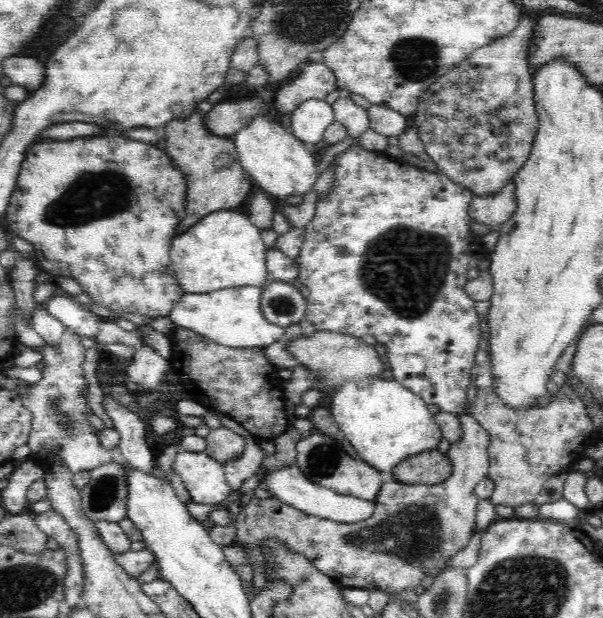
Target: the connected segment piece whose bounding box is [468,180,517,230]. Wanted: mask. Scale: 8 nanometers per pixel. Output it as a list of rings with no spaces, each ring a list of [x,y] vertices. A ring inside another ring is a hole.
[[[512,180],[497,194],[475,197],[469,206],[468,215],[476,222],[492,227],[492,230],[500,230],[514,216],[516,208],[516,190]]]

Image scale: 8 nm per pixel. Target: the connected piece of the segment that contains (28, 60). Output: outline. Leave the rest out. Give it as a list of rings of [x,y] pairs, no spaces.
[[[32,54],[22,55],[22,58],[2,62],[2,76],[10,78],[12,85],[23,86],[31,92],[44,82],[45,63],[32,58]]]

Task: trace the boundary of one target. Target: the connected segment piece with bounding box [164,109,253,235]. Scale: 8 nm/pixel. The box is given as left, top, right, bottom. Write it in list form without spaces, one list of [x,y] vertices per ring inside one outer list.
[[[205,109],[188,118],[167,122],[165,143],[167,156],[175,163],[187,184],[186,216],[175,234],[187,232],[204,216],[218,210],[238,207],[252,192],[253,182],[239,163],[239,154],[232,138],[211,135],[205,127]]]

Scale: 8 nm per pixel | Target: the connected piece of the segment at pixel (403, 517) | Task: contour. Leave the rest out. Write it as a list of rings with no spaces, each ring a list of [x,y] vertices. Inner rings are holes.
[[[462,412],[458,414],[459,421],[462,429],[462,436],[459,441],[452,443],[449,447],[449,451],[447,452],[448,457],[450,457],[451,463],[453,464],[453,472],[450,474],[448,478],[445,478],[441,483],[436,483],[432,485],[420,486],[419,483],[403,483],[402,481],[396,481],[395,479],[386,480],[382,484],[382,488],[380,492],[377,494],[375,498],[375,511],[370,518],[357,522],[357,523],[345,523],[345,522],[336,522],[326,518],[320,518],[318,515],[306,514],[304,511],[300,511],[296,509],[294,506],[290,506],[289,504],[283,503],[282,501],[270,497],[265,499],[258,499],[256,497],[252,497],[251,501],[249,501],[246,505],[241,508],[238,516],[236,516],[235,520],[235,528],[236,528],[236,536],[234,537],[234,544],[248,546],[252,550],[254,547],[259,545],[260,539],[266,539],[268,537],[274,537],[276,541],[282,542],[282,545],[289,546],[290,550],[296,551],[296,553],[304,553],[304,557],[310,558],[310,561],[314,562],[314,565],[318,566],[318,569],[322,571],[322,573],[326,573],[330,575],[330,577],[334,578],[334,581],[338,582],[343,587],[356,587],[356,588],[365,588],[365,589],[380,589],[386,593],[398,593],[402,592],[404,589],[414,589],[420,585],[422,582],[422,578],[426,575],[433,575],[434,578],[438,576],[442,571],[449,569],[458,569],[453,566],[447,566],[446,561],[454,556],[460,549],[464,548],[470,537],[474,534],[474,530],[476,528],[475,522],[475,514],[477,513],[477,504],[479,498],[474,494],[475,486],[482,480],[487,477],[489,471],[489,439],[490,433],[486,430],[478,420],[476,420],[473,415],[468,415],[468,413]]]

